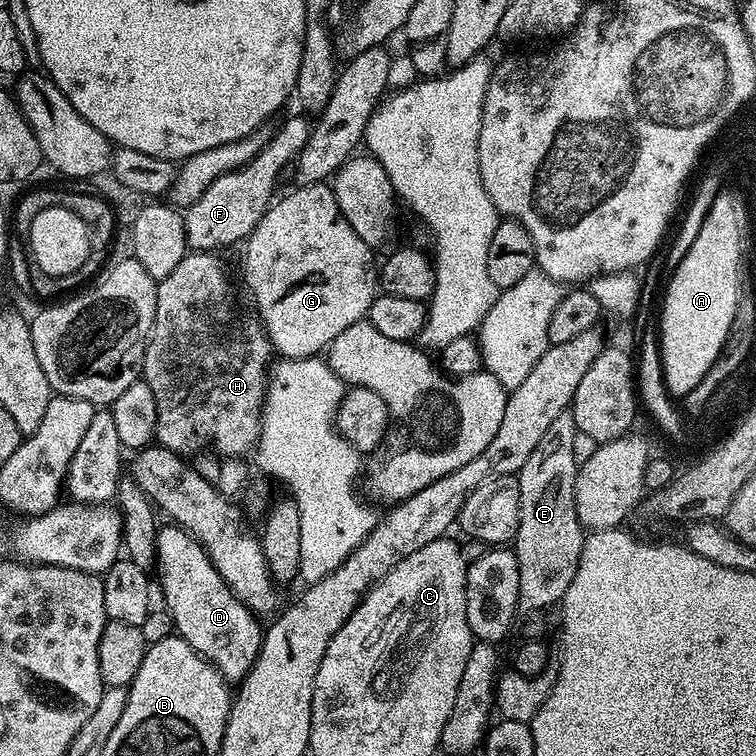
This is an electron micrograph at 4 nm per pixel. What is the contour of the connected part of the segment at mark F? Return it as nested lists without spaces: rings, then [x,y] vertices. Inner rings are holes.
[[[303,115],[300,116],[292,116],[280,129],[277,127],[268,145],[253,160],[210,182],[210,186],[206,186],[206,194],[202,194],[202,198],[198,198],[198,202],[189,208],[183,209],[186,238],[191,251],[215,253],[220,250],[216,248],[228,248],[239,240],[240,243],[247,241],[254,226],[258,226],[266,214],[269,204],[273,203],[277,195],[276,183],[284,167],[287,164],[289,167],[295,161],[296,155],[304,149],[312,134],[313,125],[304,121]]]

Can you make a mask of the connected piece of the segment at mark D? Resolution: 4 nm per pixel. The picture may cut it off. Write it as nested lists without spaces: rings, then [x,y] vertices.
[[[179,526],[161,527],[156,533],[156,566],[160,572],[158,592],[164,595],[163,607],[171,614],[175,635],[182,637],[195,652],[199,652],[224,676],[225,681],[239,682],[252,668],[260,653],[260,643],[264,640],[261,621],[226,586],[226,582],[212,565],[212,559],[204,552],[198,541]]]

